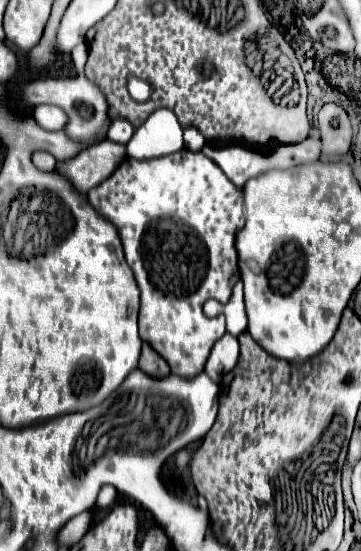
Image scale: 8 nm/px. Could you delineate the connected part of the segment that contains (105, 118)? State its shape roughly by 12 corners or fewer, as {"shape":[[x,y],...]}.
{"shape":[[85,74],[39,78],[27,106],[59,106],[73,142],[105,140],[107,98]]}

